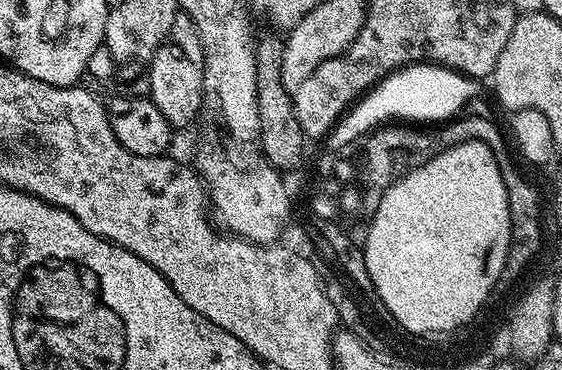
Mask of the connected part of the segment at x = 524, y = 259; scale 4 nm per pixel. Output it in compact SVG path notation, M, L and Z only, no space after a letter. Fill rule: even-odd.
M461 114L456 118L444 121L441 126L445 132L441 132L441 136L445 136L445 140L449 140L451 146L462 144L468 140L478 140L487 145L495 154L495 162L499 166L499 174L503 174L503 186L507 190L507 202L509 203L509 249L501 271L500 283L502 285L509 284L532 262L533 255L541 248L541 200L537 197L536 190L521 177L520 170L513 165L514 153L507 140L507 145L505 145L505 140L501 137L496 122L488 120L485 116L465 115Z

